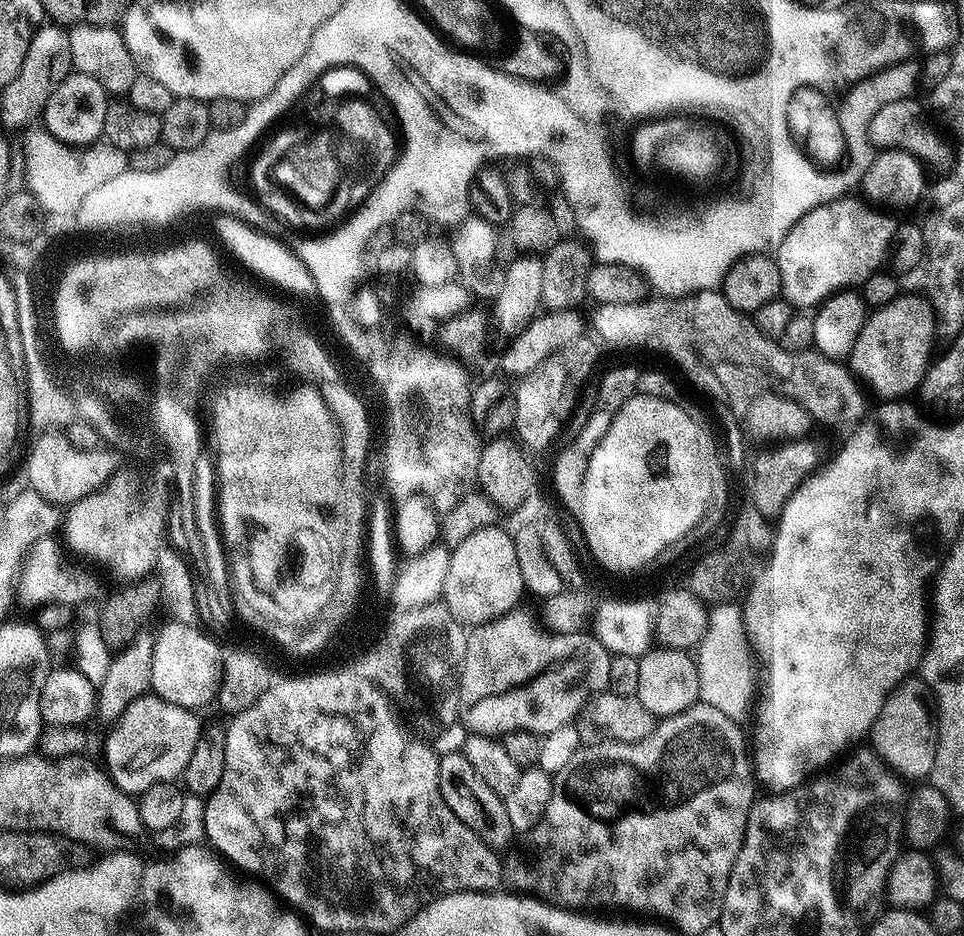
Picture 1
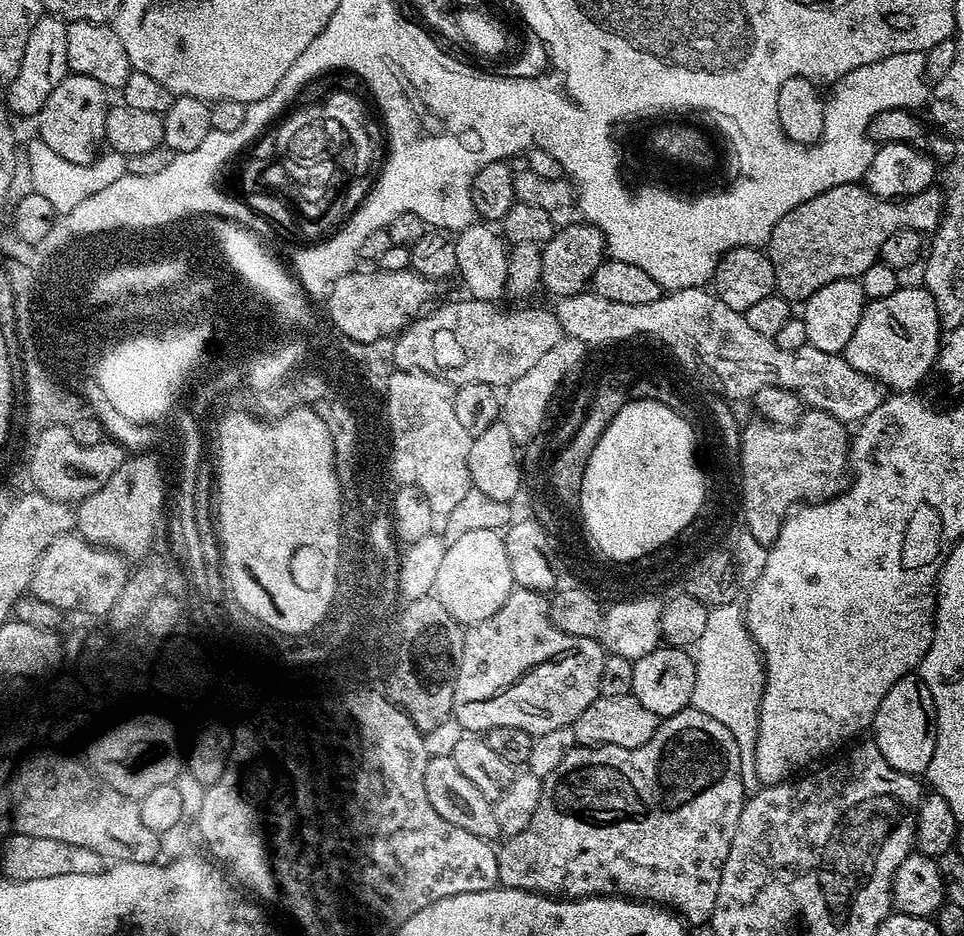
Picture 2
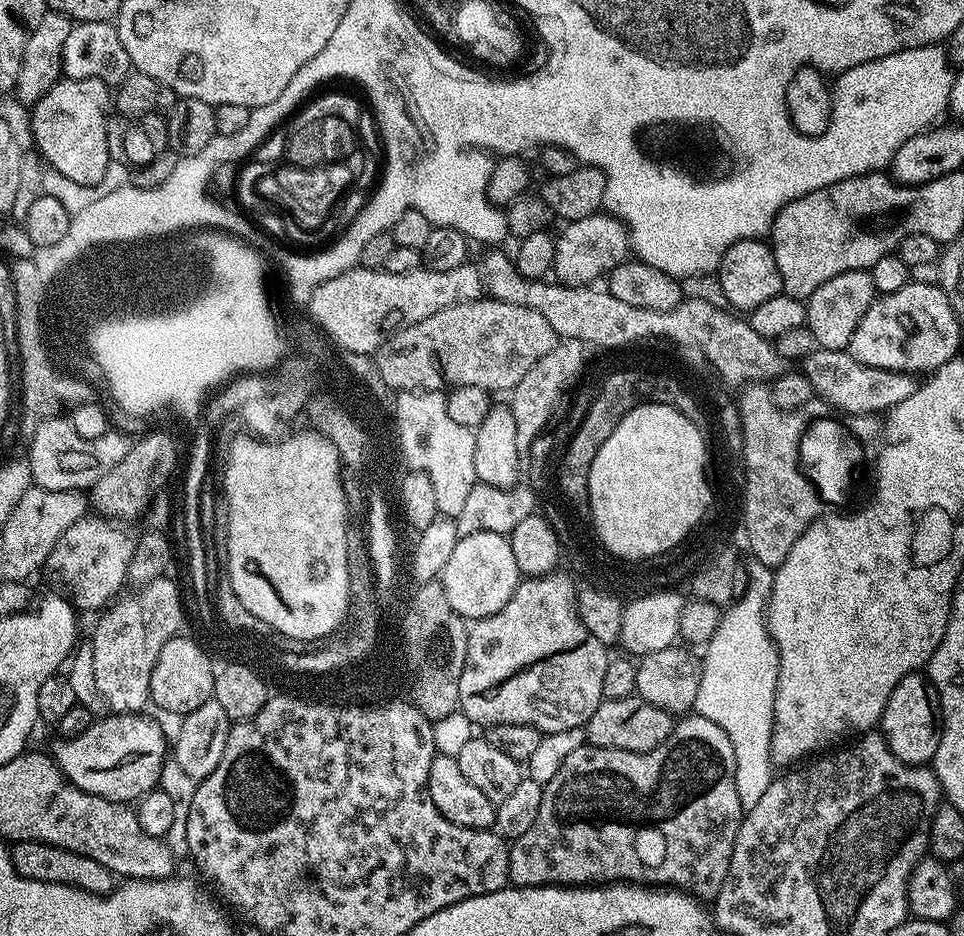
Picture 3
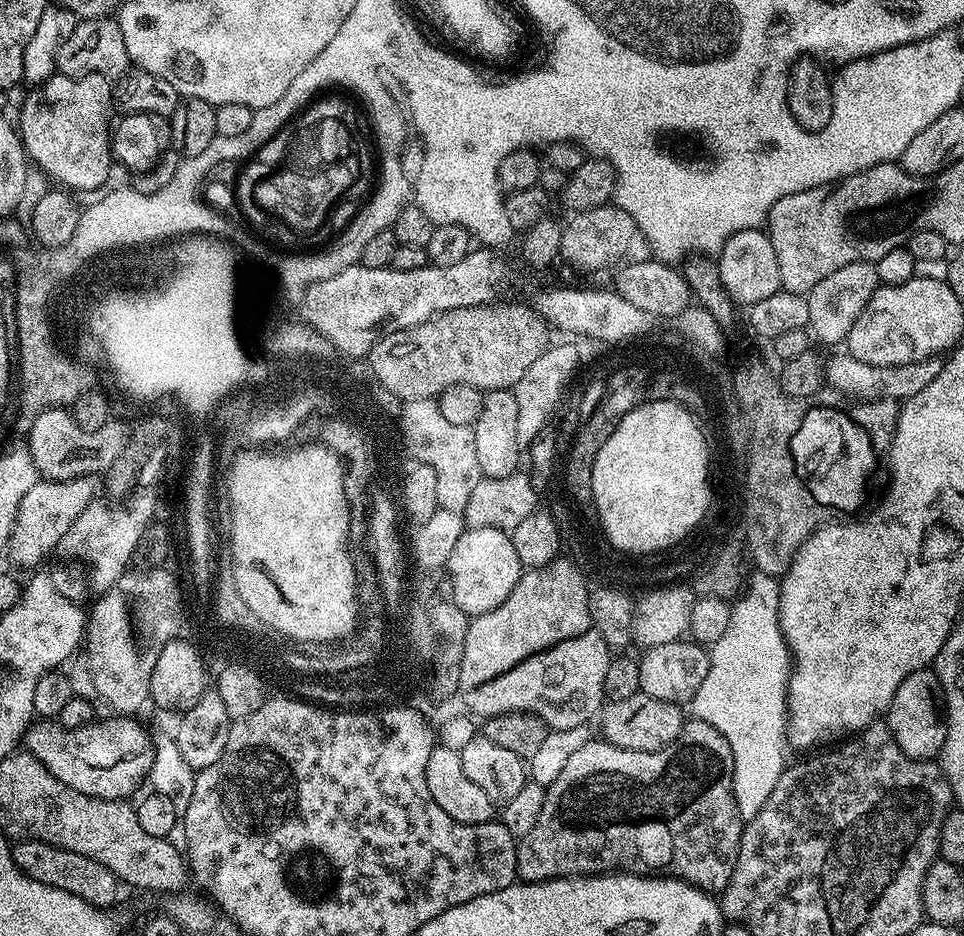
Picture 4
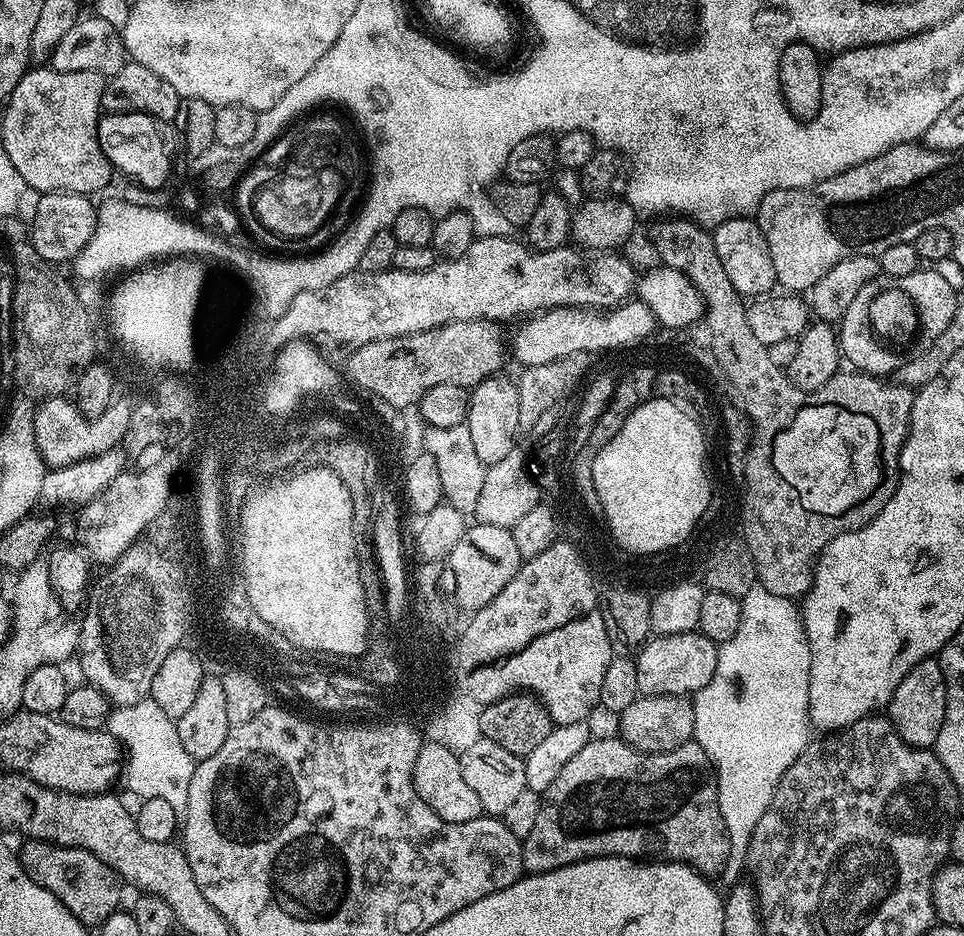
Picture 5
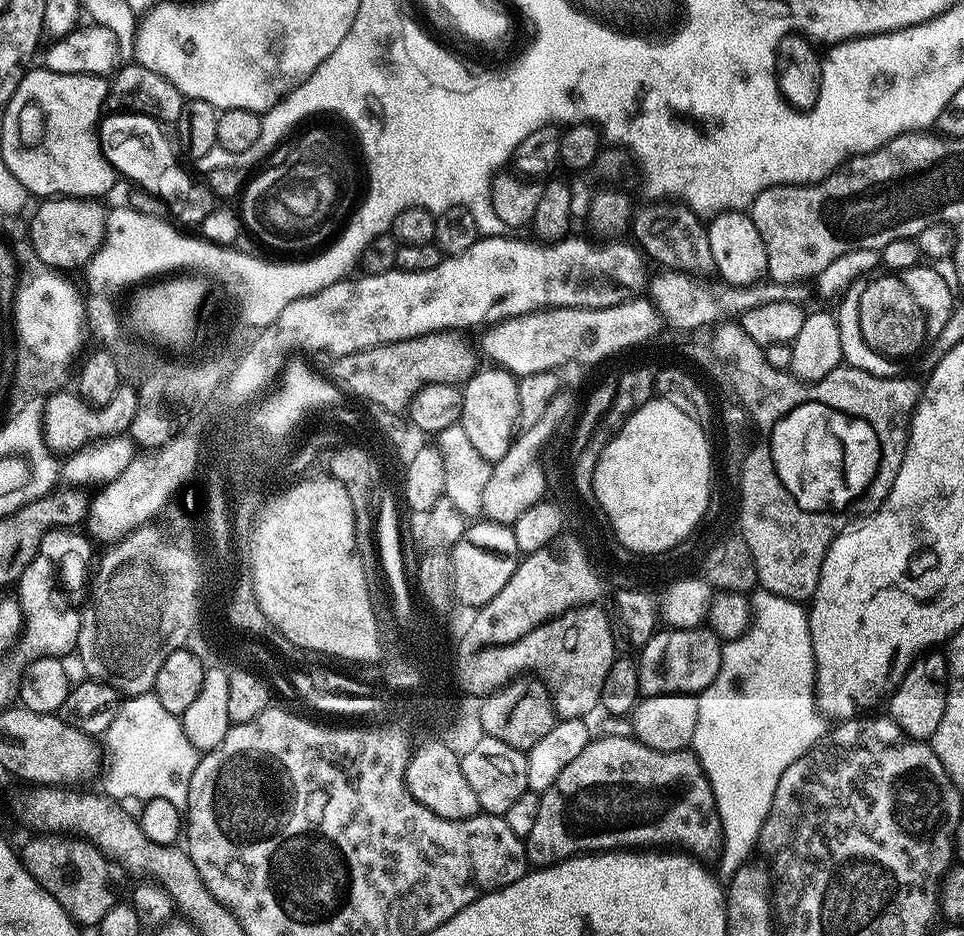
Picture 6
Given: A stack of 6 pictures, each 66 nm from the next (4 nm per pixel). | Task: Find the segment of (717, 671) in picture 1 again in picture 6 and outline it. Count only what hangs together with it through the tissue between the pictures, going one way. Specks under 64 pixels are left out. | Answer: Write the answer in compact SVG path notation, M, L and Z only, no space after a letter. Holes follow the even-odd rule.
M761 590L753 591L750 599L754 613L752 625L748 627L744 636L740 636L736 640L727 641L723 645L722 662L716 675L716 683L706 686L704 691L698 695L698 726L694 726L694 738L690 745L696 761L698 761L701 769L704 771L704 777L707 778L708 785L712 788L712 798L716 803L716 819L720 821L721 839L718 849L718 855L720 855L720 872L718 871L718 876L724 882L731 880L732 875L742 865L749 863L751 856L748 855L752 851L757 851L760 831L766 822L766 814L770 814L770 802L774 802L774 790L778 790L778 778L782 778L786 766L790 766L790 762L802 758L802 754L806 754L811 750L824 737L826 731L826 717L817 703L816 659L812 653L812 639L808 629L808 614L805 605L795 600L782 598L773 592Z

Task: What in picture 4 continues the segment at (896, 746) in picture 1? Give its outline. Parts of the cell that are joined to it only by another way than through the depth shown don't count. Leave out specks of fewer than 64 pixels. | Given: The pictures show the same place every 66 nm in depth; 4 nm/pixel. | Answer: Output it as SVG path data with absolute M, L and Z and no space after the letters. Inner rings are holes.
M931 667L914 670L914 674L902 678L902 686L894 690L894 698L886 713L886 723L902 754L906 754L911 760L932 760L939 757L948 725L944 691L940 679Z

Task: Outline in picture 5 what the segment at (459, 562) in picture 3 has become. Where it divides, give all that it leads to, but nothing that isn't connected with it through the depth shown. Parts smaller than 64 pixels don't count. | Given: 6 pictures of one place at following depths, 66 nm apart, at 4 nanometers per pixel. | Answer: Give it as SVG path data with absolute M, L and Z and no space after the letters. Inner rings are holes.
M477 523L468 527L446 560L447 567L456 574L458 602L463 611L471 614L486 607L502 591L506 582L514 578L521 563L518 546L514 546L514 538L509 529Z

